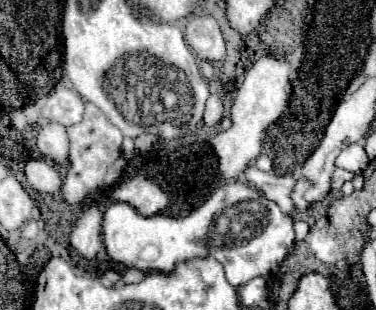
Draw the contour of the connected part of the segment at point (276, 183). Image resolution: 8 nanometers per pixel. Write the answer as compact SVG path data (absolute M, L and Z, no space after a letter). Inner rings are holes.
M248 166L246 180L250 184L254 184L262 194L266 194L268 200L274 200L284 212L288 212L292 216L298 212L296 206L294 206L294 202L292 202L292 198L290 198L292 190L294 190L294 182L296 182L296 178L294 178L292 172L280 176L276 172L268 174L268 172L258 170L256 166Z

